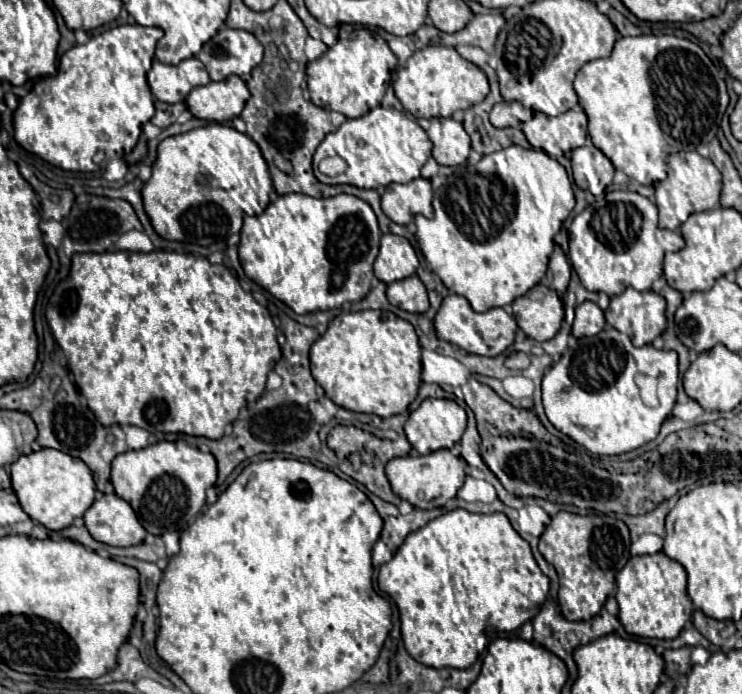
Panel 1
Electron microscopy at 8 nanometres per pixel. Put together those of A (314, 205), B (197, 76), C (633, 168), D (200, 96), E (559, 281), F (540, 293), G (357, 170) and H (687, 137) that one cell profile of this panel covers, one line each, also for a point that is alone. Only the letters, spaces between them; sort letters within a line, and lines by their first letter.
A
B
C H
D
E
F
G

